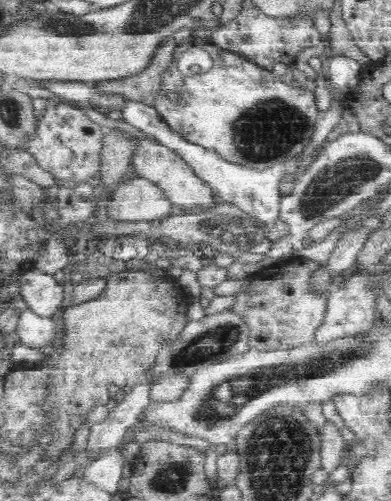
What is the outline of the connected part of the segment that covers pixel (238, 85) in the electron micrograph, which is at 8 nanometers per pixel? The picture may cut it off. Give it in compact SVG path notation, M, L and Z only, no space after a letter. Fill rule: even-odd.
M191 36L184 44L206 50L213 64L205 74L185 76L174 59L165 74L161 74L161 90L154 106L173 132L215 151L226 161L252 169L283 165L303 152L312 140L321 114L313 90L278 77L235 51L221 50L207 39ZM167 92L178 92L178 100L165 97Z

